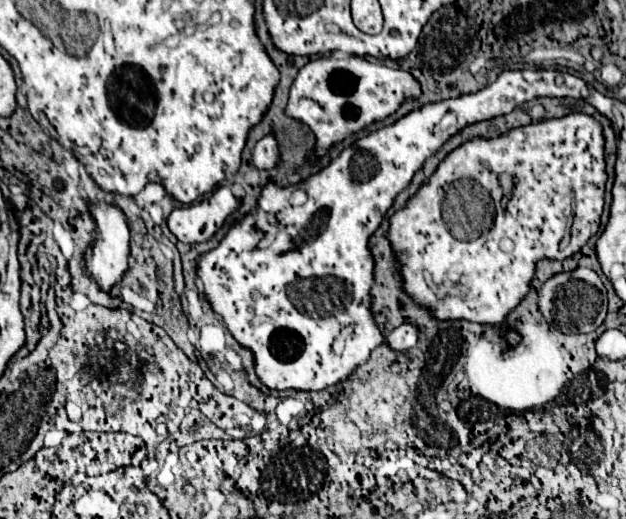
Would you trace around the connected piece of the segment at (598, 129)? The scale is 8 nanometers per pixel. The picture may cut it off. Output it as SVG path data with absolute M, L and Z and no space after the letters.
M572 111L564 117L554 117L554 119L544 119L538 123L530 123L526 127L514 127L504 135L486 139L486 137L474 137L470 141L464 141L460 147L450 151L438 169L418 187L418 191L406 201L406 205L396 211L390 217L390 229L388 229L388 241L390 247L394 249L396 265L398 265L398 275L402 279L402 291L418 305L426 307L432 311L432 315L440 321L448 319L464 319L470 323L480 323L480 325L492 325L500 327L500 337L508 343L508 347L516 347L516 343L522 339L520 333L514 327L508 327L508 313L514 311L530 293L530 285L536 273L536 263L542 259L550 261L564 261L570 259L574 253L578 253L592 235L598 233L600 229L600 219L604 211L604 193L606 193L606 161L604 161L604 131L602 125L586 113Z

